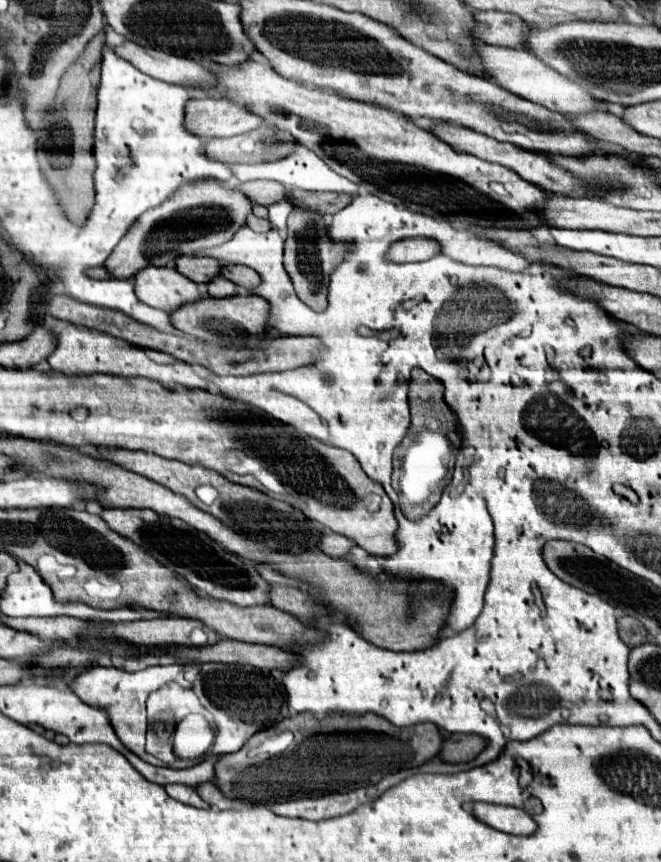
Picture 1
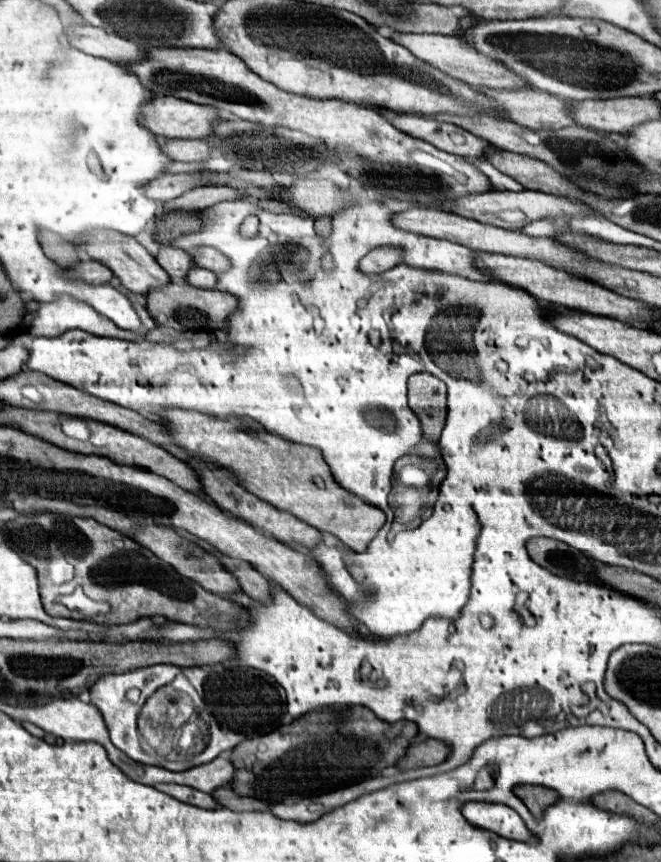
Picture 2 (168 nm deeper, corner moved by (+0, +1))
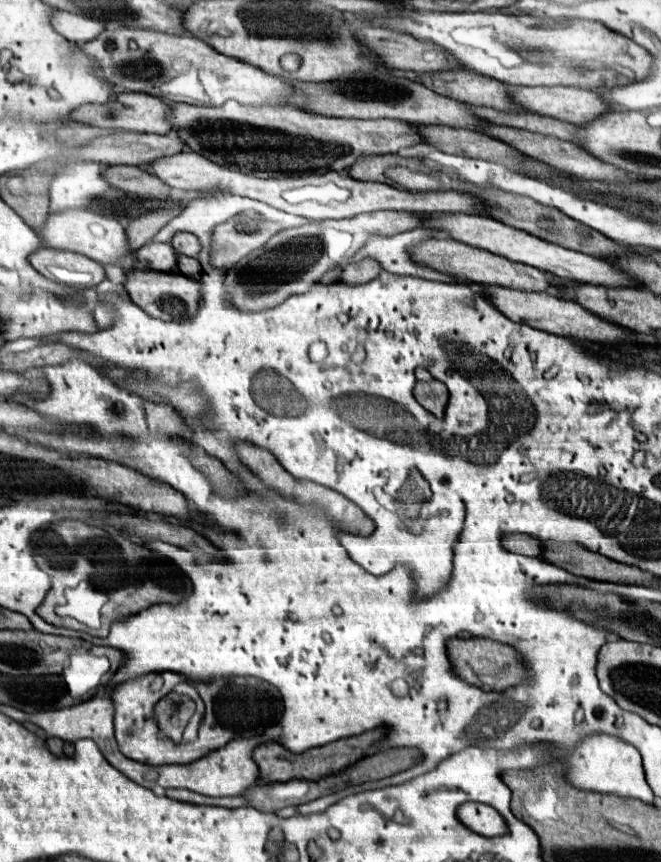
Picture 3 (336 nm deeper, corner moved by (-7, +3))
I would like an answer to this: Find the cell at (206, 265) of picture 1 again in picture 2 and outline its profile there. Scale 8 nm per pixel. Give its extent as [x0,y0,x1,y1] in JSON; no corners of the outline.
[154,247,192,283]

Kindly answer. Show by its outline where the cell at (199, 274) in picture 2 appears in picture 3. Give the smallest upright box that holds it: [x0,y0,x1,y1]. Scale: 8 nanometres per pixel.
[177,255,201,279]

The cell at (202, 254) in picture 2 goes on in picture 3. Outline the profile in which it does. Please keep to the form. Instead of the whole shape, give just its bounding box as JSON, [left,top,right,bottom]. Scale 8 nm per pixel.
[171,233,201,257]

